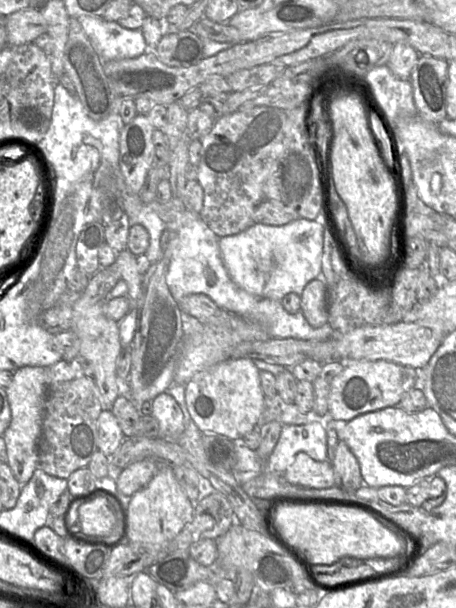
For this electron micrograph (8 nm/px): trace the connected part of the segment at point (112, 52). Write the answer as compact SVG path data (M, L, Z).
M93 16L80 17L79 22L103 63L113 60L135 58L149 50L141 29L127 29L118 22L107 21L101 17Z

